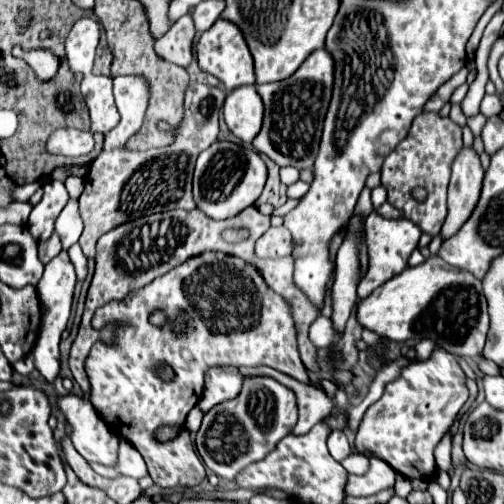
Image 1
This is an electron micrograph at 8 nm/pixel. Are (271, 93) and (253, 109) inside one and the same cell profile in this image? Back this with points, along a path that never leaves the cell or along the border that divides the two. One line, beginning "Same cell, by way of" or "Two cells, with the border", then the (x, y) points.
Two cells, with the border (250, 146), (262, 129), (265, 112), (261, 94), (258, 94), (256, 85)

